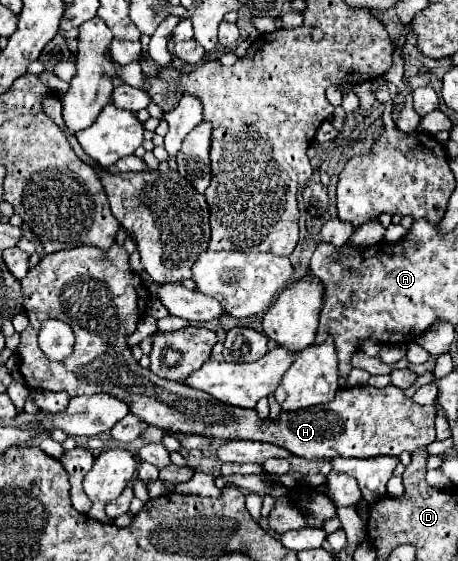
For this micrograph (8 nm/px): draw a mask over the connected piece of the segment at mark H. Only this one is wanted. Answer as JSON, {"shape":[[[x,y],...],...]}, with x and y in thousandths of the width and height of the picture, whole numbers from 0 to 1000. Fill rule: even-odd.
{"shape":[[[255,431],[242,439],[242,449],[216,449],[216,442],[172,439],[172,442],[151,442],[151,446],[94,456],[94,463],[76,478],[68,478],[63,488],[46,499],[50,549],[63,567],[63,585],[46,592],[37,635],[41,635],[41,663],[63,692],[111,695],[111,699],[142,695],[151,699],[151,706],[225,699],[238,706],[255,706],[260,713],[277,713],[277,720],[286,720],[286,738],[303,742],[308,749],[334,759],[360,763],[365,770],[439,774],[439,777],[478,781],[478,784],[587,788],[666,820],[723,820],[731,813],[745,813],[745,816],[806,816],[806,813],[836,813],[836,809],[871,813],[884,802],[902,806],[910,799],[924,799],[950,788],[950,752],[945,752],[950,724],[906,720],[897,709],[880,702],[876,692],[862,692],[858,684],[841,692],[810,692],[810,688],[749,692],[749,695],[736,695],[731,713],[718,720],[679,724],[670,731],[648,731],[648,734],[614,734],[614,749],[592,752],[592,749],[566,749],[557,731],[513,727],[469,713],[465,706],[452,706],[452,699],[443,695],[426,695],[426,692],[413,692],[408,684],[334,670],[325,660],[303,652],[303,645],[286,631],[286,620],[277,617],[277,599],[295,592],[299,574],[317,560],[321,538],[325,538],[325,520],[312,510],[308,492],[299,492],[299,517],[295,517],[295,488],[286,485],[277,463],[282,463],[277,446],[260,439]],[[103,567],[124,567],[146,574],[164,595],[159,631],[133,645],[107,642],[81,617],[85,585],[94,570]]]}

